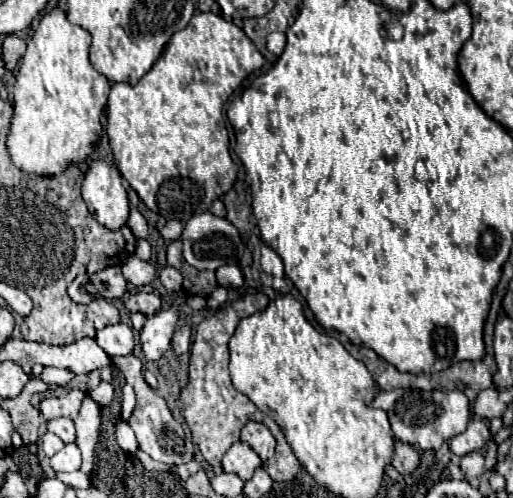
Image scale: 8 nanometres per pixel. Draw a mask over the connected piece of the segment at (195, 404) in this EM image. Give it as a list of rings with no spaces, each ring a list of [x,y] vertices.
[[[245,295],[245,297],[239,297],[237,301],[233,301],[231,305],[225,305],[215,315],[207,317],[203,323],[199,323],[195,339],[193,339],[193,345],[191,345],[189,383],[181,391],[179,405],[181,405],[181,415],[185,417],[185,421],[187,421],[189,429],[191,429],[193,441],[197,441],[197,445],[199,445],[205,461],[213,469],[221,467],[221,459],[223,459],[225,451],[239,439],[239,431],[241,431],[241,427],[249,419],[265,423],[271,429],[271,433],[275,435],[275,439],[277,439],[277,453],[275,453],[274,458],[263,463],[263,467],[269,467],[269,469],[277,467],[275,469],[277,473],[271,473],[271,479],[275,479],[275,481],[289,481],[301,469],[299,461],[295,459],[295,453],[291,451],[291,445],[287,443],[287,439],[285,439],[283,431],[279,429],[279,425],[271,417],[267,417],[265,413],[261,413],[243,393],[239,393],[231,385],[231,377],[229,377],[229,371],[227,371],[227,365],[229,365],[227,343],[229,343],[229,339],[231,339],[237,323],[243,317],[253,315],[255,311],[257,311],[255,299],[251,295]]]

